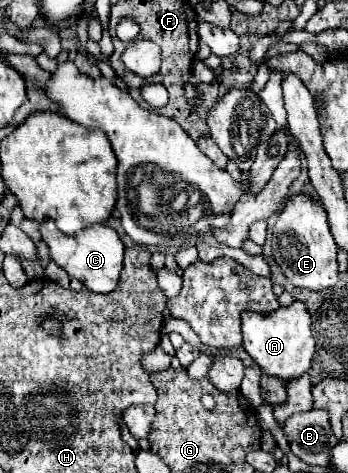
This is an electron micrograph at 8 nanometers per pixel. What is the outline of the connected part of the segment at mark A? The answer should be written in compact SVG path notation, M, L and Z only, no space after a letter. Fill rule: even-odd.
M295 300L291 306L281 306L273 312L241 312L243 320L243 348L269 376L291 380L309 372L315 358L315 338L311 334L311 314L303 302Z

